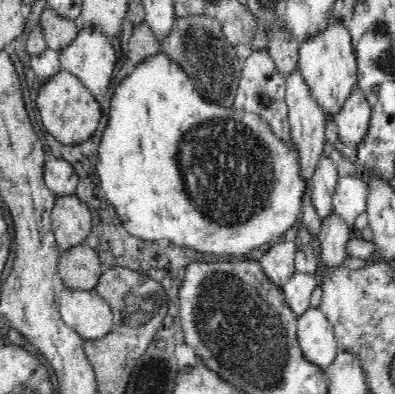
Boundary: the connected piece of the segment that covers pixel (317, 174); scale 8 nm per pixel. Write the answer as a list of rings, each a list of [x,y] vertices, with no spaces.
[[[321,157],[312,174],[310,187],[312,187],[312,203],[323,220],[334,212],[332,195],[338,180],[338,168],[330,157]]]

